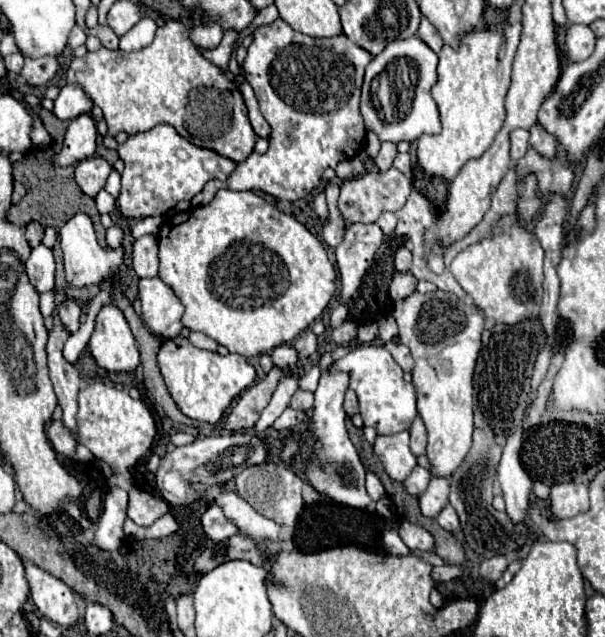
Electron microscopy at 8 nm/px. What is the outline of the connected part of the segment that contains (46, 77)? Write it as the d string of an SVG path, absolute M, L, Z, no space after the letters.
M37 57L37 59L25 59L25 67L21 71L21 77L31 85L31 87L39 87L43 89L51 79L53 75L57 73L59 69L59 63L57 63L57 57Z

